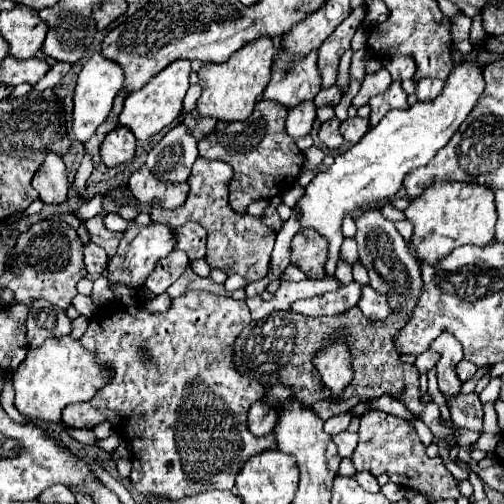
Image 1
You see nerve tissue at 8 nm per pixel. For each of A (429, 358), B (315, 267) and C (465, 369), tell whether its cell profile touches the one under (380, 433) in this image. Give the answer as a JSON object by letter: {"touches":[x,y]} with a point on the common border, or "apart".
{"A":"apart","B":"apart","C":"apart"}

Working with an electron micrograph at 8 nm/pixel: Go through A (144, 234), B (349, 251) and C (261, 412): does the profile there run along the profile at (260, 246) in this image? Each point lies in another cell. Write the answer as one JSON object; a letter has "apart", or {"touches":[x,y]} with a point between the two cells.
{"A":{"touches":[164,223]},"B":"apart","C":"apart"}

